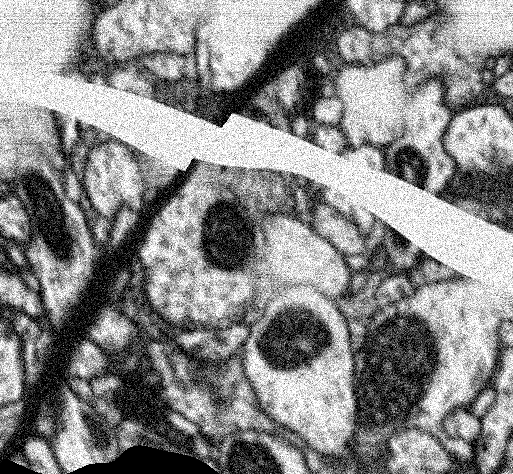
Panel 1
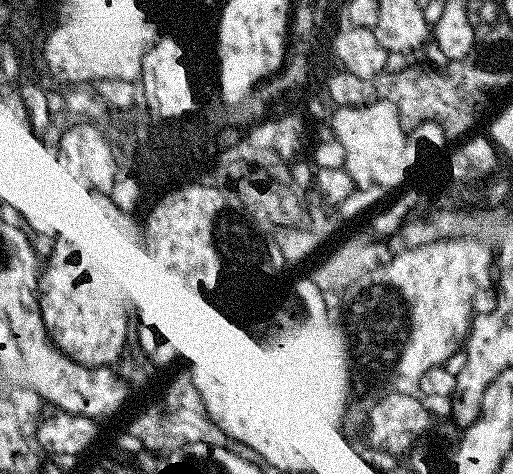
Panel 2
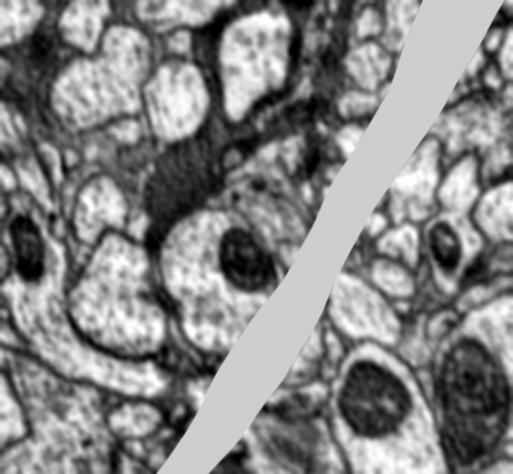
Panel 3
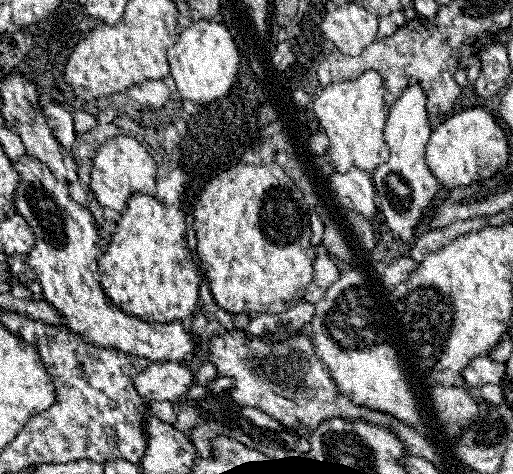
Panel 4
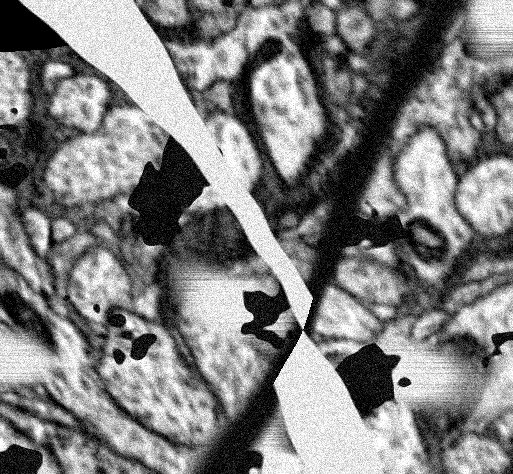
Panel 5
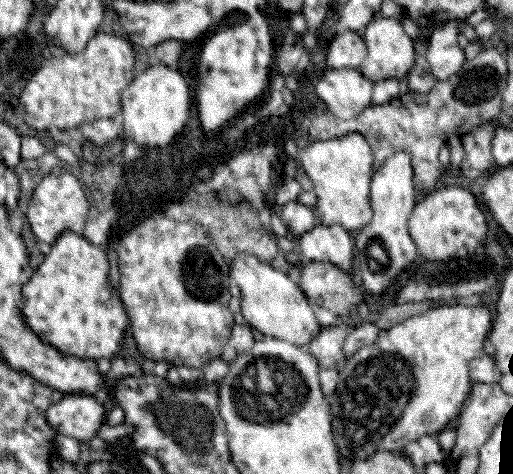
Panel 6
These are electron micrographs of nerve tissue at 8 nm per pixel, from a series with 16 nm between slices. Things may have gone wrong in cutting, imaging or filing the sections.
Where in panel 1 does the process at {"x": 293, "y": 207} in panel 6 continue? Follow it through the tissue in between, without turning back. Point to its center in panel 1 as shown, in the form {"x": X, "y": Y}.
{"x": 329, "y": 142}

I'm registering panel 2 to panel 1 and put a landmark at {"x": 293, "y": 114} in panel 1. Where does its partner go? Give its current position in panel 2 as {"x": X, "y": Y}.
{"x": 292, "y": 162}

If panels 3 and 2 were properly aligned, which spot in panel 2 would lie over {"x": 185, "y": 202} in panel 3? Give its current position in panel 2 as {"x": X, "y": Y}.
{"x": 176, "y": 175}

